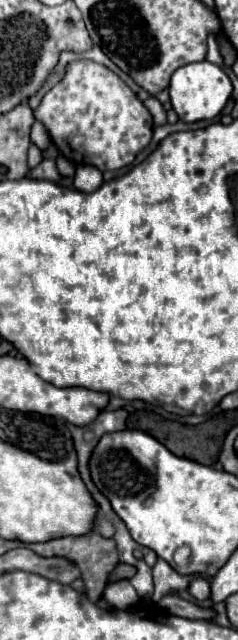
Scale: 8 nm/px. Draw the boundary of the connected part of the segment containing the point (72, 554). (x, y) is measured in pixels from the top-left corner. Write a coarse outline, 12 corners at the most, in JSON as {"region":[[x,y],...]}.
{"region":[[98,531],[28,545],[42,557],[66,557],[96,603],[118,565],[114,539]]}

